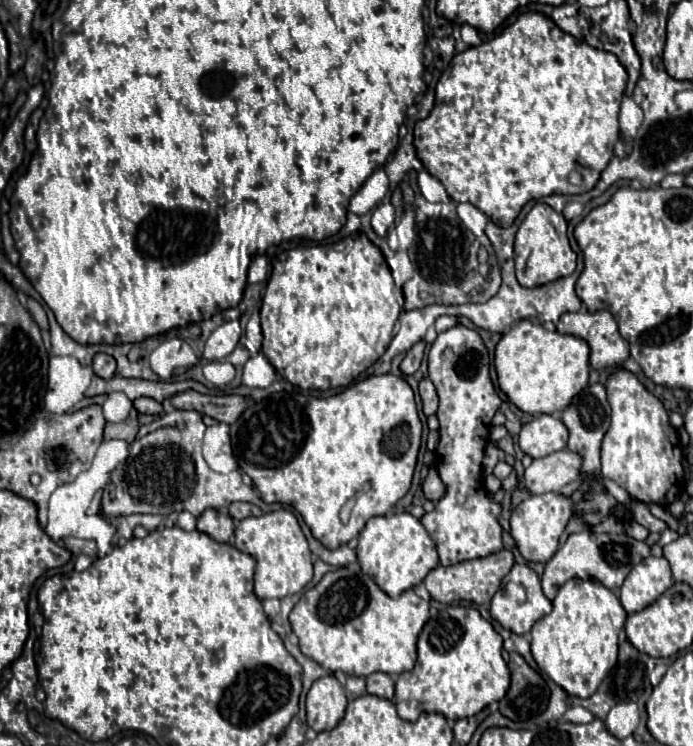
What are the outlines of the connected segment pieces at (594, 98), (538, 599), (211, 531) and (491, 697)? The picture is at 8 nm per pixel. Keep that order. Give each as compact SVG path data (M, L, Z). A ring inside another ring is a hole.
M529 11L529 13L523 13L513 25L505 27L497 37L493 37L493 39L477 45L477 47L469 47L467 51L457 53L451 59L449 67L445 69L445 73L441 75L441 79L437 83L435 107L433 107L431 115L415 125L413 145L415 145L417 157L423 161L425 169L445 185L449 197L455 203L463 203L463 201L473 203L477 209L481 209L499 227L511 227L513 221L517 219L521 207L527 201L541 199L541 197L547 197L553 193L557 193L557 195L581 195L581 193L591 191L599 183L601 173L605 171L605 167L609 165L609 161L613 157L613 145L619 139L617 115L619 115L619 105L621 105L625 85L627 85L627 71L613 53L599 51L599 49L591 47L589 43L585 43L583 39L577 39L577 37L561 31L553 23L553 19L549 19L547 15L537 13L537 11ZM573 171L581 173L579 185L573 185L569 181L569 175Z
M515 565L491 599L491 617L499 621L503 629L509 629L517 635L527 635L533 623L549 613L551 613L551 601L545 597L537 573L527 565Z
M205 509L201 517L197 519L197 529L213 537L215 541L229 541L229 537L235 531L235 525L233 525L233 519L225 511Z
M447 607L445 611L439 611L435 617L431 617L417 643L417 665L409 673L401 673L395 683L395 703L399 717L405 721L415 721L421 713L437 711L443 713L449 721L457 721L463 717L477 715L483 707L487 707L493 701L501 701L505 697L505 691L509 689L509 669L501 655L503 651L503 639L493 629L493 625L481 617L481 613L473 607Z

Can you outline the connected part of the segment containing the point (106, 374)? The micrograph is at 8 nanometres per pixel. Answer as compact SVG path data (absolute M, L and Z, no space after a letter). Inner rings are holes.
M95 355L93 359L93 371L101 379L111 379L115 375L115 359L111 355Z

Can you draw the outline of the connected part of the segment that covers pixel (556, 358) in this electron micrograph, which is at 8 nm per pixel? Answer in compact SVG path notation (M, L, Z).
M519 321L495 349L495 371L501 391L525 413L565 411L573 397L589 385L589 345L581 337L561 335L531 321Z

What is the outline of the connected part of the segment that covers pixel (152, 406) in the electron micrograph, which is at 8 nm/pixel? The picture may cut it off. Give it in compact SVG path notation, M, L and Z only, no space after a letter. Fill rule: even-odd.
M139 397L133 401L133 407L137 409L137 413L149 413L149 415L157 415L163 411L163 405L149 399L149 397Z

